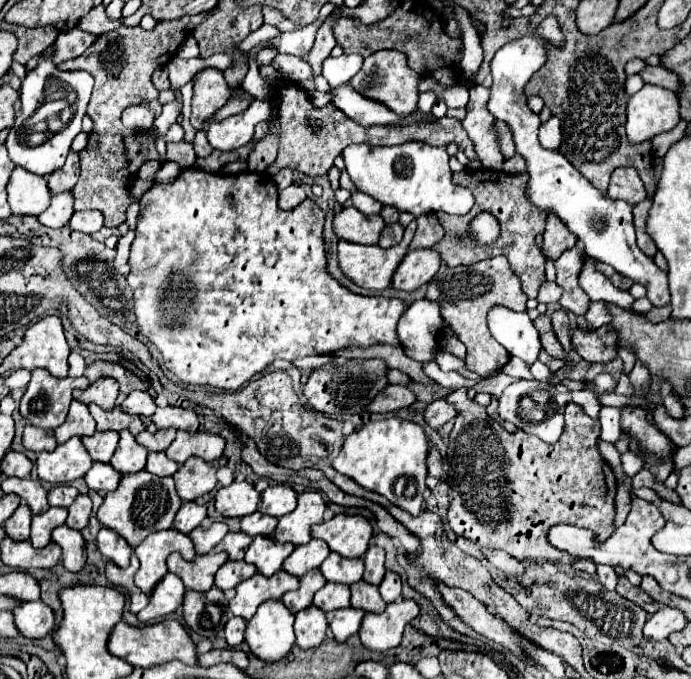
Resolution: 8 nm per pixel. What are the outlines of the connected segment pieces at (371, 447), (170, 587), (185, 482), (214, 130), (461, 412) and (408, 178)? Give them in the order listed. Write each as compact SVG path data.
M389 418L379 422L369 422L361 430L355 430L345 438L339 456L333 460L333 468L355 480L365 490L385 496L391 504L419 516L423 510L423 494L427 490L427 452L429 444L425 432L415 422L405 422L401 418Z
M165 574L163 580L153 588L149 594L149 604L137 614L141 624L147 624L155 618L163 618L175 610L181 608L183 604L183 582L179 582L179 576L175 574Z
M189 458L185 464L181 464L179 470L173 474L173 480L177 484L181 500L185 502L199 500L217 486L215 468L201 458Z
M253 100L249 110L237 116L229 116L225 120L211 122L207 130L207 140L215 150L235 150L245 146L253 138L255 124L267 120L271 114L269 104L263 100Z
M457 388L453 392L449 392L445 396L445 400L449 404L455 406L457 416L455 416L455 426L449 434L449 444L447 444L447 462L449 462L449 498L451 498L451 508L449 508L449 526L457 536L463 536L467 540L473 540L475 544L479 544L481 548L489 548L489 550L505 550L511 556L515 556L517 560L527 560L527 558L545 558L545 560L553 560L559 564L571 564L571 558L563 558L563 554L555 554L555 550L551 550L551 546L547 546L547 538L543 538L543 530L547 530L547 526L555 526L555 524L571 524L571 526L579 526L579 528L589 528L597 534L597 538L609 538L613 534L613 520L615 520L615 494L617 494L617 480L615 474L611 470L611 466L603 460L603 456L599 454L599 432L601 426L597 420L589 418L581 406L577 404L569 404L565 410L565 430L559 438L557 444L547 444L531 434L523 434L521 430L517 430L515 434L507 434L493 418L487 416L485 408L479 406L477 402L467 398L467 388Z
M407 142L403 146L351 144L343 150L343 160L359 192L369 194L383 206L393 206L399 212L411 212L415 218L435 212L467 214L475 202L467 188L453 184L449 154L445 148L427 146L423 142Z

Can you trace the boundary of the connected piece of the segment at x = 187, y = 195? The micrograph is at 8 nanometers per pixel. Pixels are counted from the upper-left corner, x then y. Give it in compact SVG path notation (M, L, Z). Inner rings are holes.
M185 168L181 170L179 178L171 184L155 184L151 190L147 190L139 204L141 204L141 216L135 230L135 242L131 246L131 272L127 274L127 282L133 288L135 294L135 316L137 326L143 336L149 338L149 342L155 344L155 348L163 354L165 366L169 372L173 372L183 384L195 384L195 386L213 386L221 390L237 390L245 382L249 382L257 372L261 372L265 366L269 366L273 360L295 360L301 356L311 354L331 354L341 348L357 346L367 348L375 344L393 344L399 346L395 324L399 322L401 314L405 312L405 304L397 298L381 298L381 296L357 296L343 288L337 280L333 280L327 272L327 258L325 258L325 244L323 244L323 212L313 200L301 202L295 210L281 210L277 206L277 192L273 184L273 178L263 172L241 172L241 174L207 174L203 170Z

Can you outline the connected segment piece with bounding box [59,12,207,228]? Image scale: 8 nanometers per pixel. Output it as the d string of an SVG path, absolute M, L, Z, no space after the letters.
M207 14L183 16L171 22L157 22L153 32L135 28L117 28L109 34L99 36L99 40L89 46L79 58L59 64L59 70L87 70L95 78L93 96L87 108L87 116L93 120L93 130L87 138L87 146L81 150L81 176L73 192L73 210L99 210L105 218L105 226L115 228L125 222L125 210L131 202L137 202L129 194L133 182L137 180L139 168L147 160L161 160L154 138L147 131L138 134L127 134L121 124L121 112L131 104L141 104L145 100L157 98L157 90L151 82L151 74L171 62L177 54L177 48L191 34L191 30Z

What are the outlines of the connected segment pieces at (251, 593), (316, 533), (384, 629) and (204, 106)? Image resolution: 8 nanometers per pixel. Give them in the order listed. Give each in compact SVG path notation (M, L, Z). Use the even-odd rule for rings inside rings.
M279 570L279 574L273 574L271 578L255 574L251 580L243 580L239 586L235 586L235 598L229 602L229 610L233 612L233 616L251 620L251 616L263 602L281 600L285 592L295 590L297 586L299 578L287 574L285 570Z
M337 514L329 522L315 524L311 528L313 538L327 542L331 552L343 558L361 558L371 544L371 524L363 516Z
M399 600L387 604L383 614L365 614L359 630L361 644L369 650L385 652L399 646L403 628L419 614L419 606L413 600Z
M205 68L195 76L195 94L191 102L191 126L203 130L203 124L231 98L231 88L223 80L223 72Z

